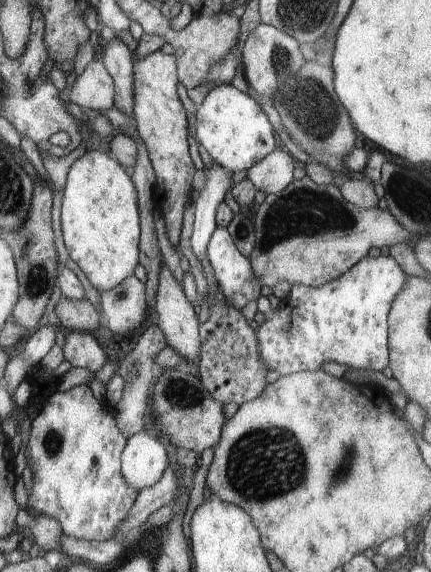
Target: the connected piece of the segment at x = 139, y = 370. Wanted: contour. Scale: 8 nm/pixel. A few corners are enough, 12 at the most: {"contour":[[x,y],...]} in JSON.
{"contour":[[148,325],[115,370],[123,379],[113,406],[126,439],[144,430],[147,396],[163,368],[154,356],[166,346]]}

